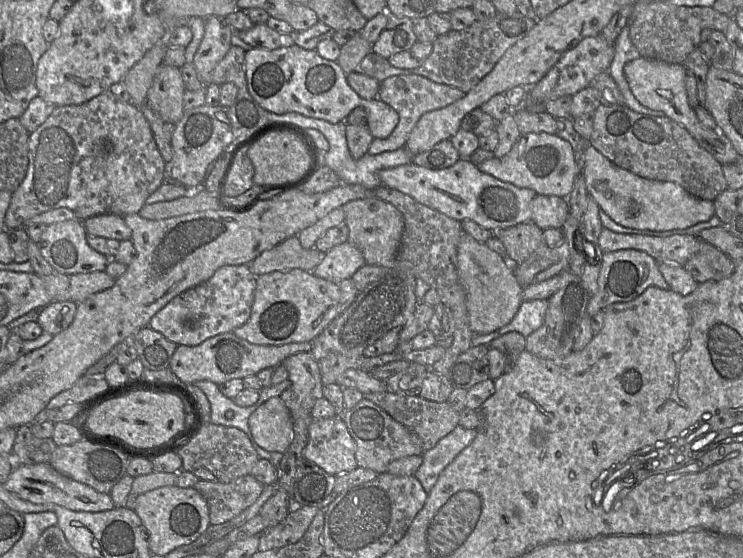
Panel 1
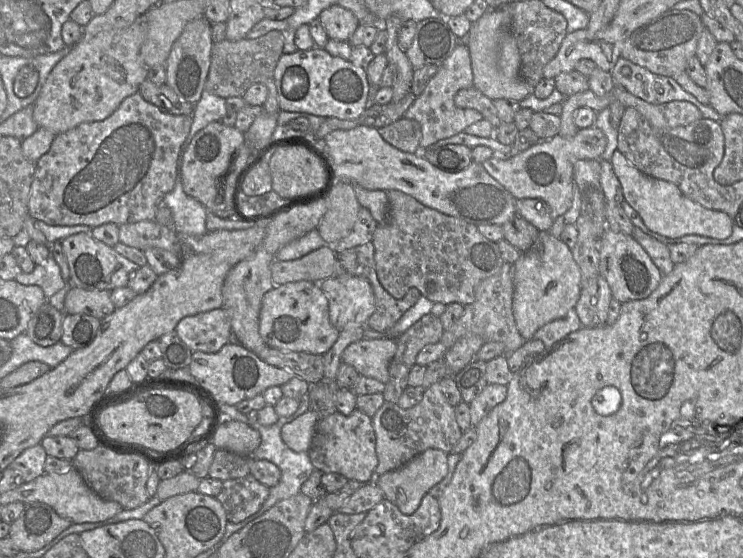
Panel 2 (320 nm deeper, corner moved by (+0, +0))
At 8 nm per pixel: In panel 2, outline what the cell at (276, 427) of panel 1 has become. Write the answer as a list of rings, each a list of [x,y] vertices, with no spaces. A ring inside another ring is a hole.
[[[309,409],[282,426],[283,442],[295,452],[308,451],[318,421],[316,412]]]

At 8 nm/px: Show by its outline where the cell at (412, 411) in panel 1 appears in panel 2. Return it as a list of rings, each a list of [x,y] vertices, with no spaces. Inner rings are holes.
[[[432,313],[422,316],[397,339],[397,350],[389,365],[389,379],[383,396],[385,401],[398,403],[407,387],[409,372],[420,350],[441,340],[444,333],[439,317]]]

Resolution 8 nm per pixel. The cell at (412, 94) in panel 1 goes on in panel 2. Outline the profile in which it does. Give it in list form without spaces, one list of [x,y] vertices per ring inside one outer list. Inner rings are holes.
[[[459,43],[453,53],[440,64],[438,72],[403,116],[403,118],[415,120],[420,124],[422,132],[420,148],[427,149],[439,140],[462,133],[469,125],[483,119],[480,112],[474,109],[459,108],[455,105],[456,93],[473,86],[470,51],[466,43]]]

